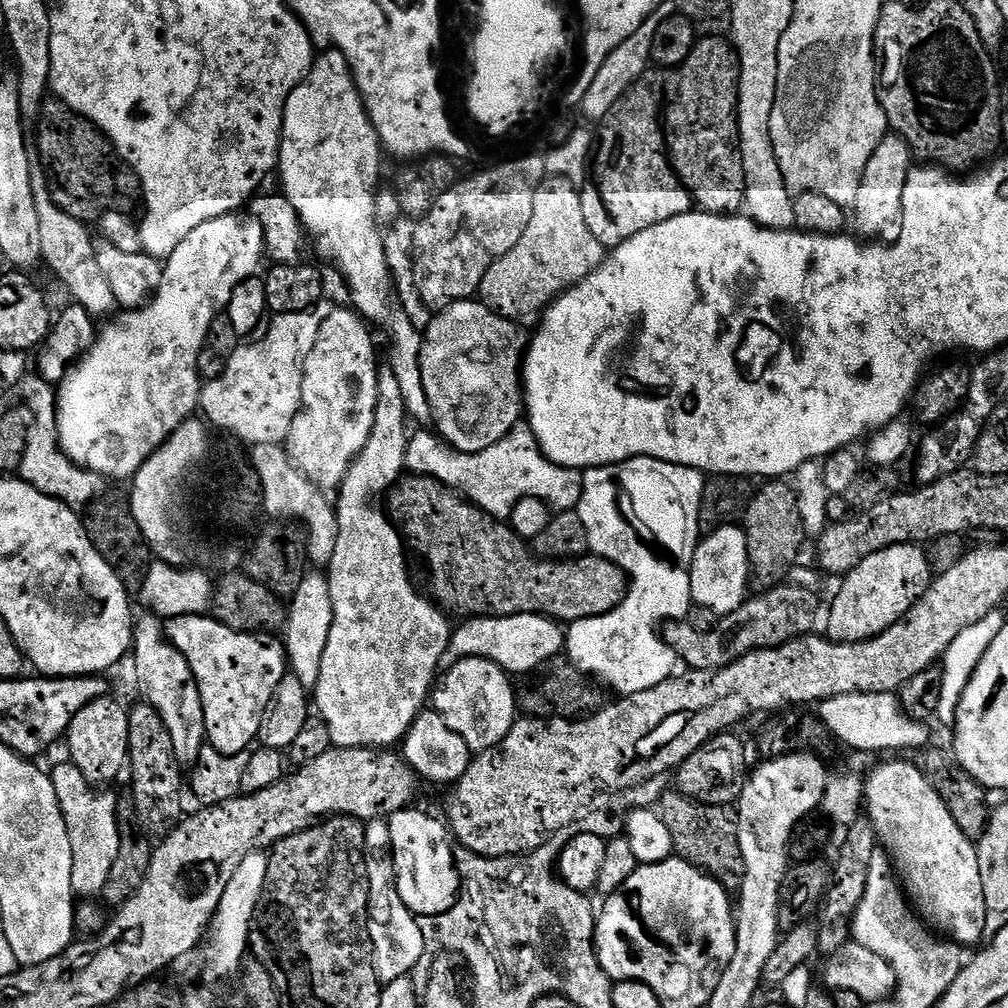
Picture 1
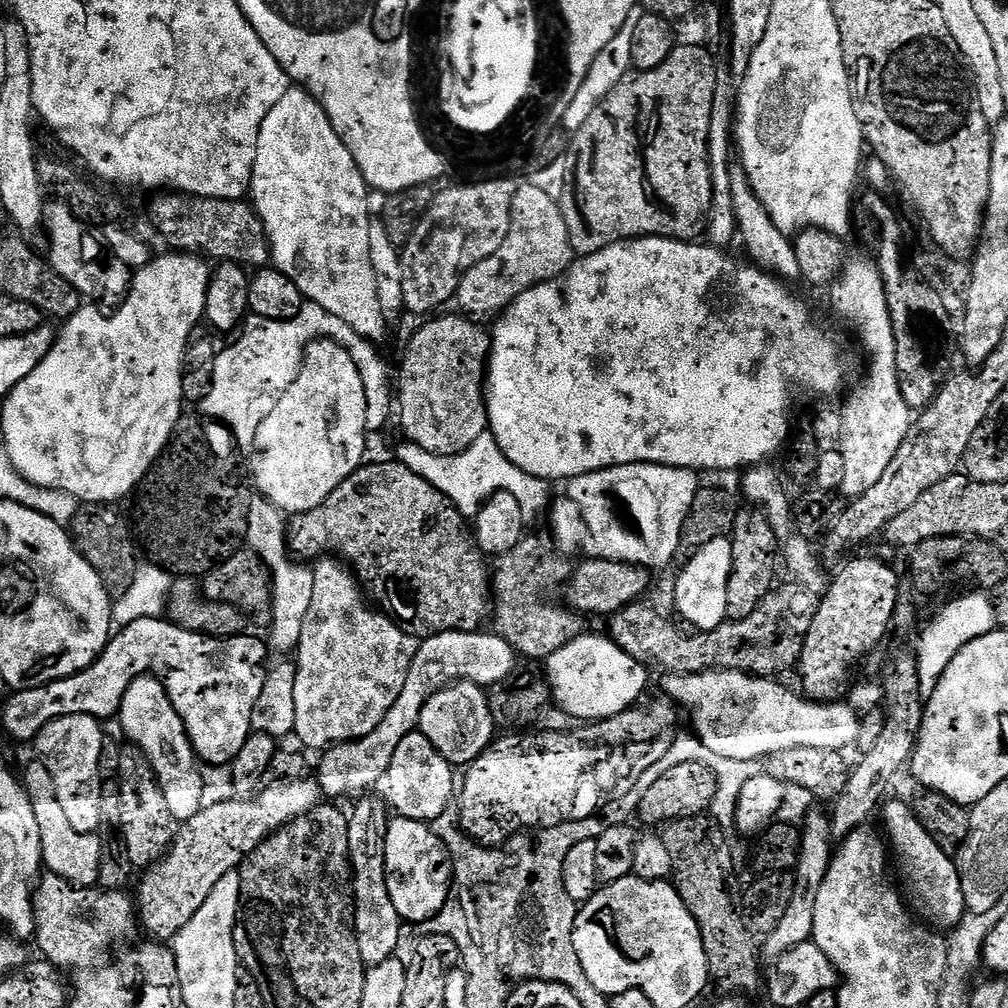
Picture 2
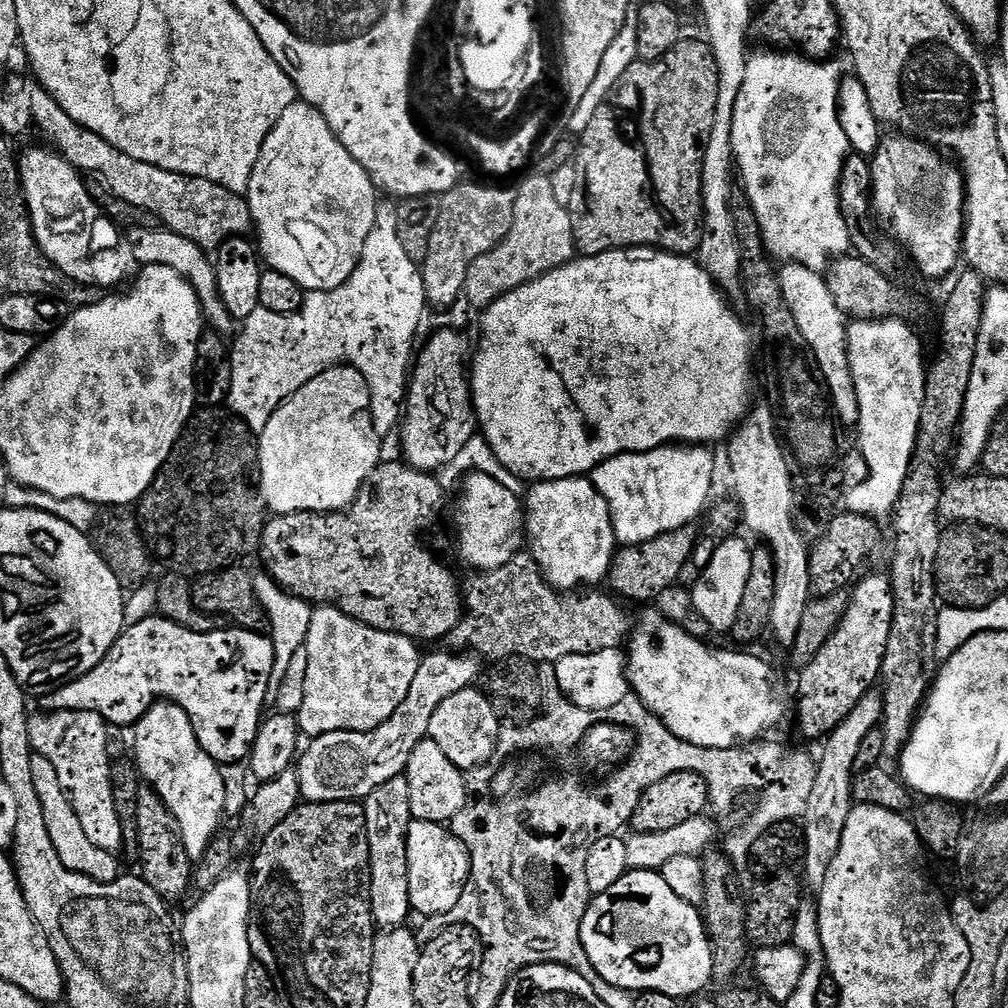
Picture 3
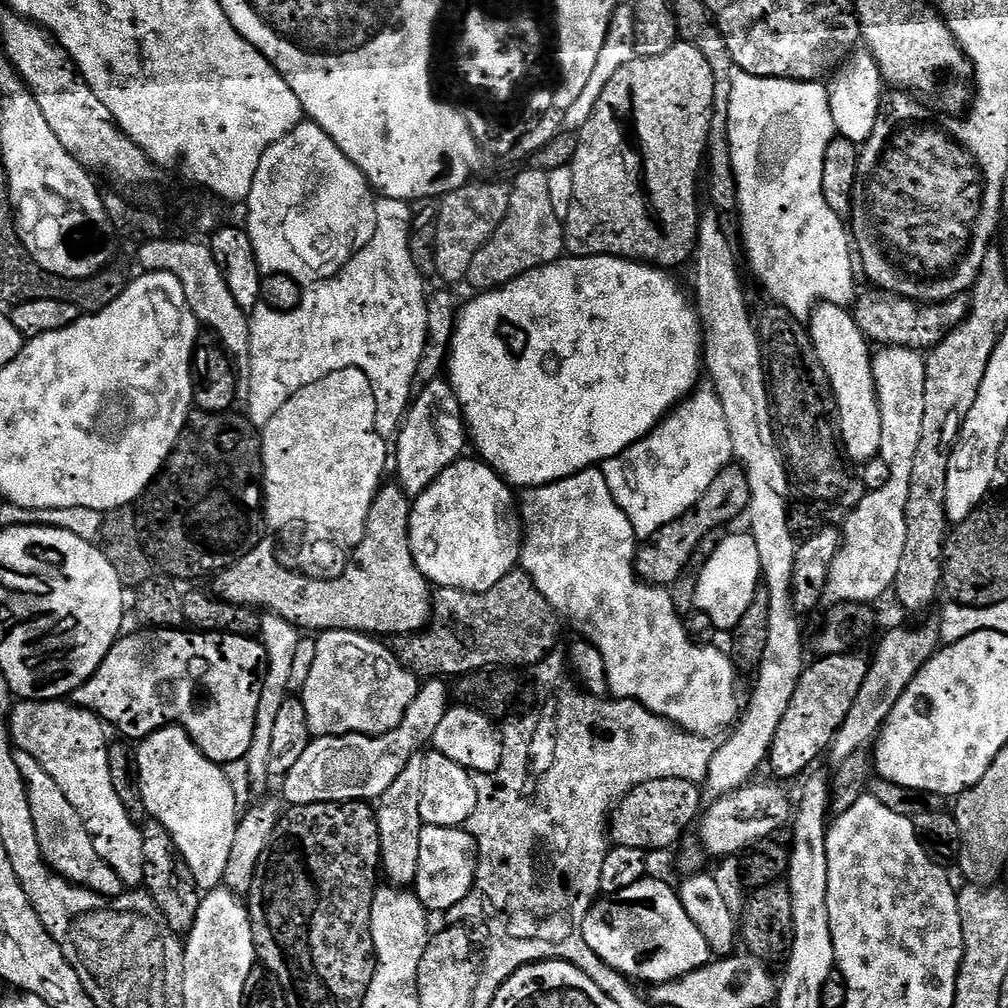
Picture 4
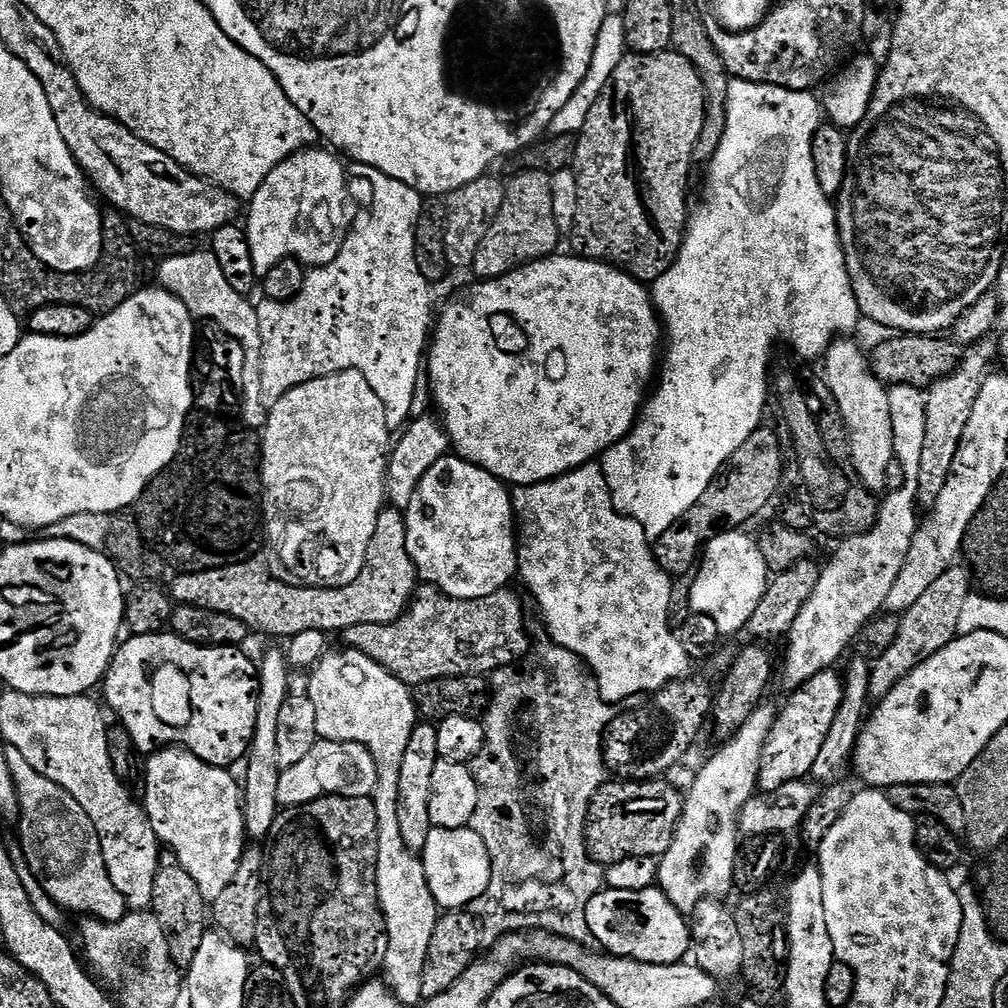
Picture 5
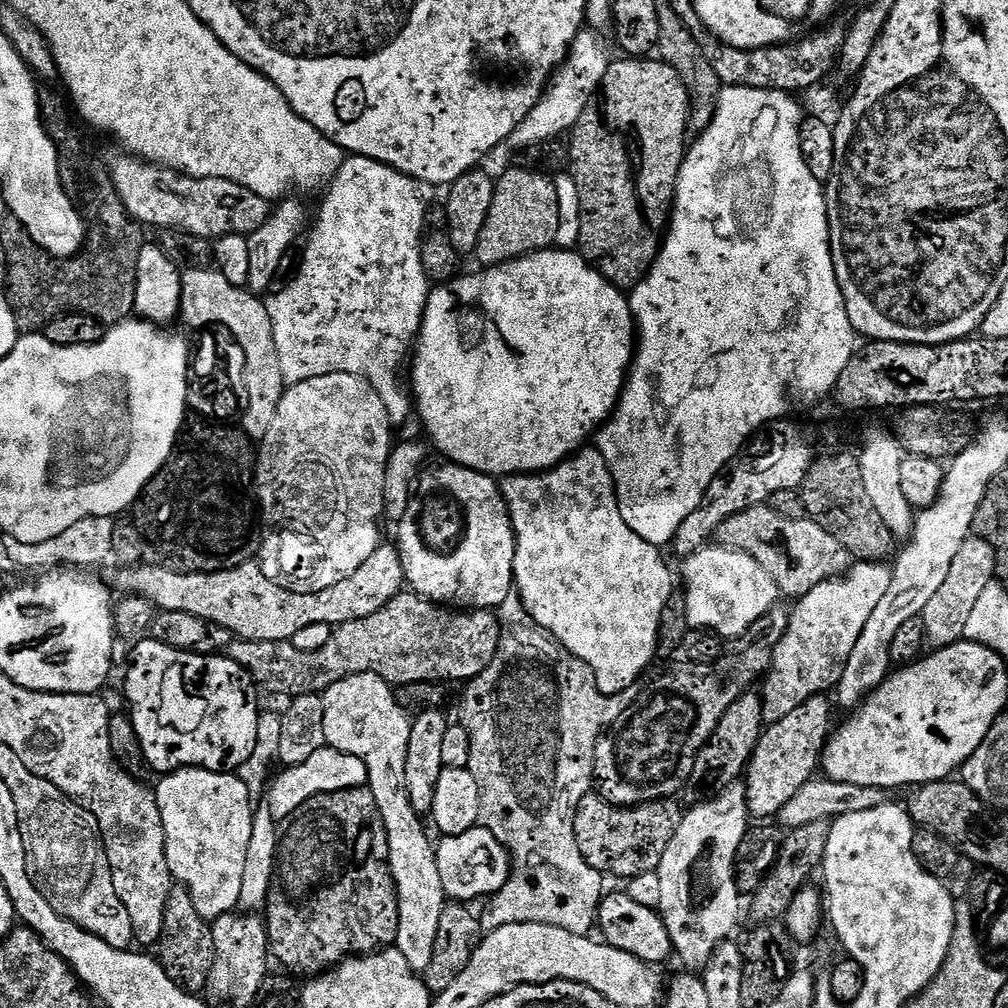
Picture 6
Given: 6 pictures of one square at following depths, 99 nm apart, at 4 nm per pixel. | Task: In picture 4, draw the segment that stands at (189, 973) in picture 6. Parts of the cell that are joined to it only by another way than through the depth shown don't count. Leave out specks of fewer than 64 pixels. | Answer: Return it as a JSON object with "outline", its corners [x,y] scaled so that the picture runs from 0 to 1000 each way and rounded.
{"outline":[[[158,815],[148,816],[143,826],[143,876],[142,880],[152,891],[154,900],[163,904],[169,919],[178,927],[186,926],[198,906],[199,882],[194,880],[194,872],[185,859],[182,849],[171,834],[171,828]]]}

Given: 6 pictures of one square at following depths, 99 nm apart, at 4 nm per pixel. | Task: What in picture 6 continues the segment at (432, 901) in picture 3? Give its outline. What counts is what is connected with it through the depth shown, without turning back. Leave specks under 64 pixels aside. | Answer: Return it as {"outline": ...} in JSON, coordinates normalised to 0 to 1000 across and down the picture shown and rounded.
{"outline":[[[478,820],[467,821],[453,829],[442,829],[432,838],[433,866],[441,890],[448,895],[468,895],[475,889],[487,891],[504,876],[506,850],[492,829]]]}

